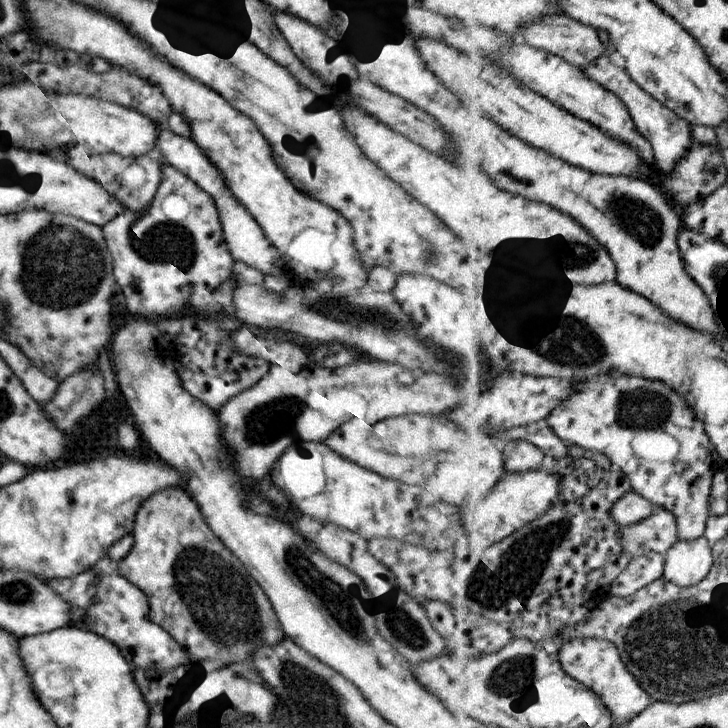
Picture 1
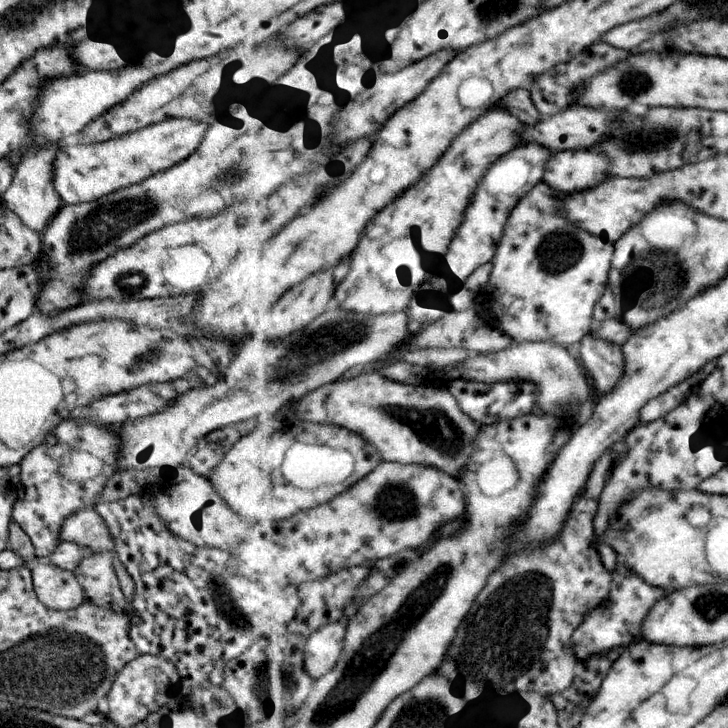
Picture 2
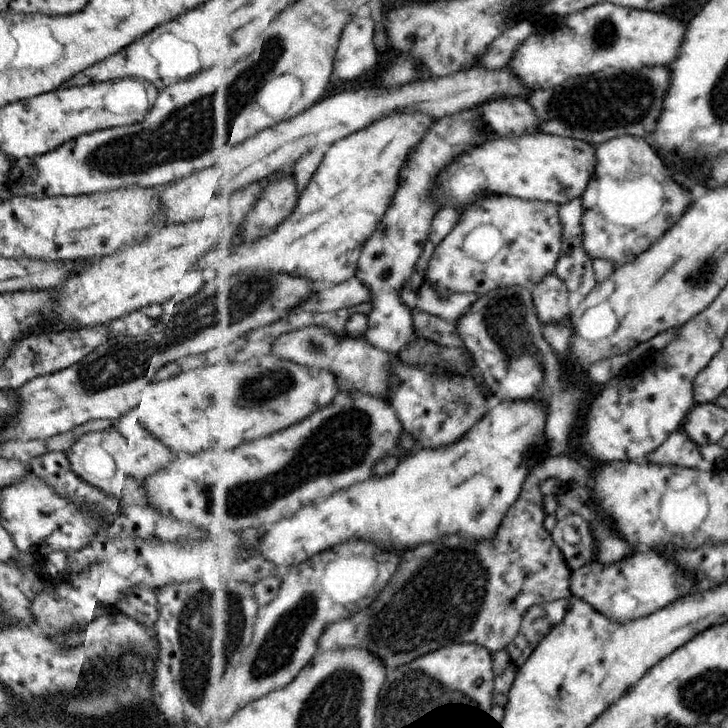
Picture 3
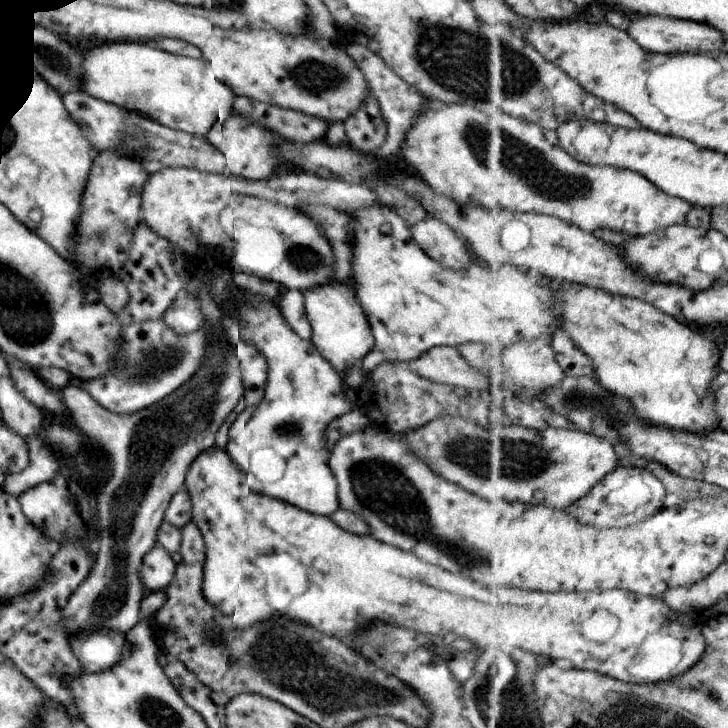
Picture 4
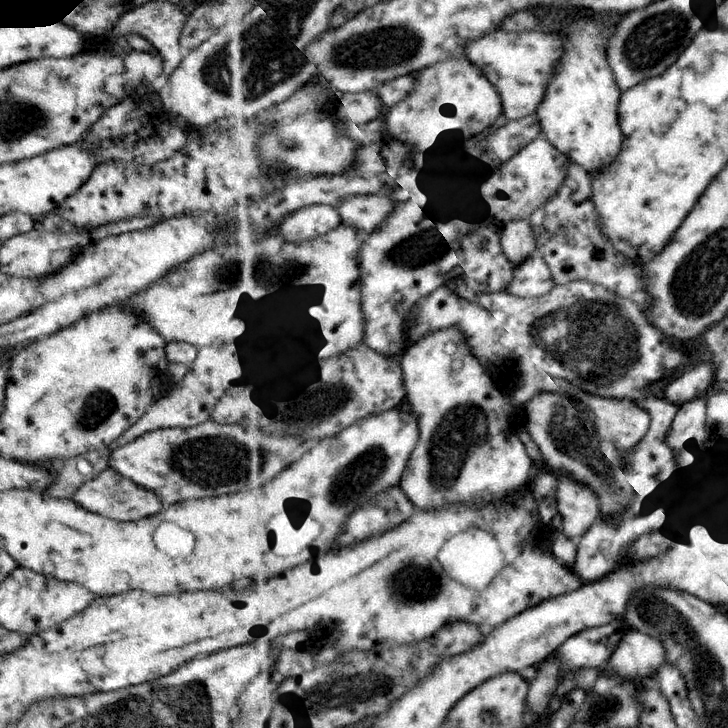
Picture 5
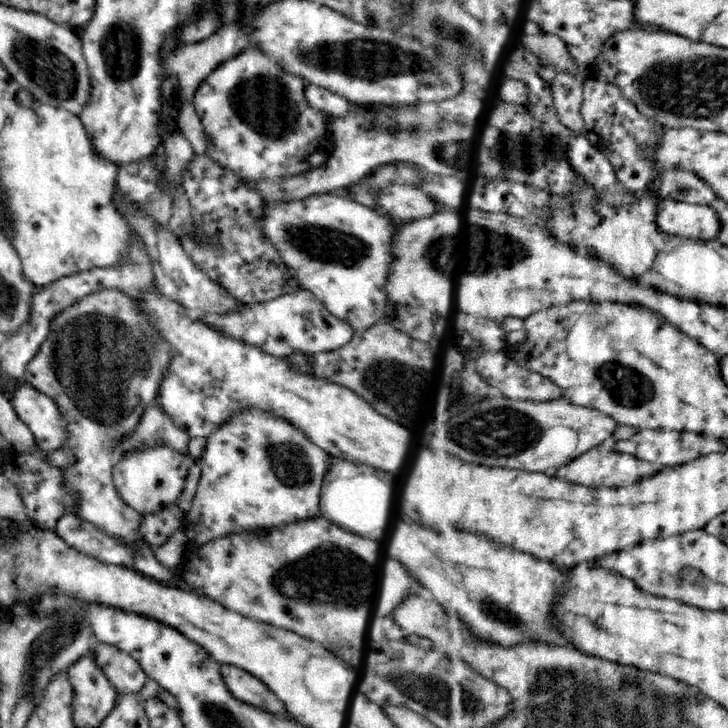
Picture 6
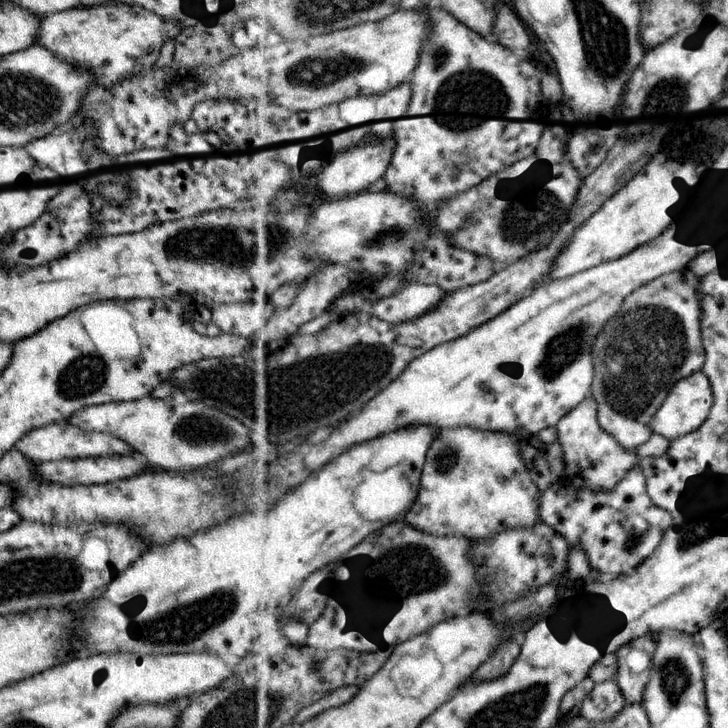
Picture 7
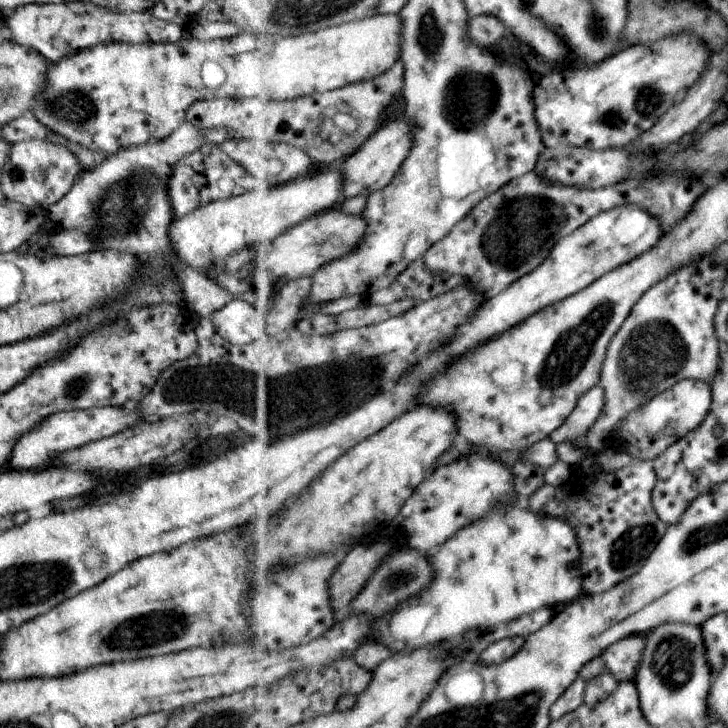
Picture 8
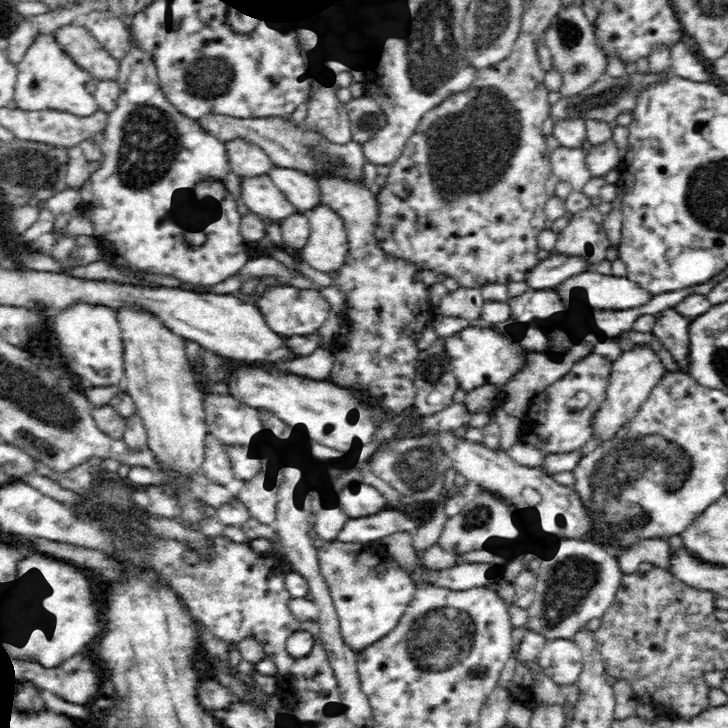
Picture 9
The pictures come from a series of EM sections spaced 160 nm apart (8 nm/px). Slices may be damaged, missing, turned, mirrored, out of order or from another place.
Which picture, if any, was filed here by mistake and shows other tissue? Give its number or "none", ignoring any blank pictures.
9

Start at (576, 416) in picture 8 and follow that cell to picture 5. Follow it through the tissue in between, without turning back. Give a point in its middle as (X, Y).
(580, 505)

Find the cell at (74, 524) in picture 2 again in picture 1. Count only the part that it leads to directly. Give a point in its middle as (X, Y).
(631, 508)

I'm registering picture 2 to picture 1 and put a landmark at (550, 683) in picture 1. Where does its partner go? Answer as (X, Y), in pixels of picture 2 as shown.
(186, 716)

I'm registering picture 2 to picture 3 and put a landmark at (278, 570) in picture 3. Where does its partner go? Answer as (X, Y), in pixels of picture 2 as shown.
(333, 627)

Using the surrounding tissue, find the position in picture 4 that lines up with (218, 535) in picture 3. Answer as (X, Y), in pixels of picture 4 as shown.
(495, 597)

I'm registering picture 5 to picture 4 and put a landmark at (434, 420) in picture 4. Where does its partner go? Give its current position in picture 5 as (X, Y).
(313, 414)

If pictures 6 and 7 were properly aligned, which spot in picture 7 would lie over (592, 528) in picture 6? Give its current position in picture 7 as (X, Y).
(124, 526)

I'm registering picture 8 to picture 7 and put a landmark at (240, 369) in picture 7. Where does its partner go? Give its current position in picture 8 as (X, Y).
(241, 375)

